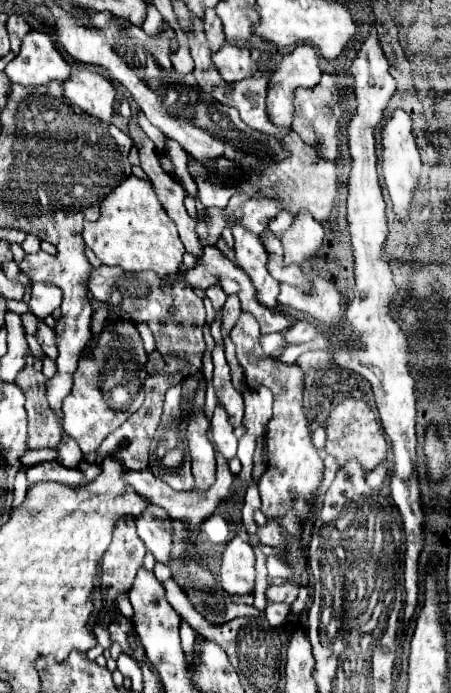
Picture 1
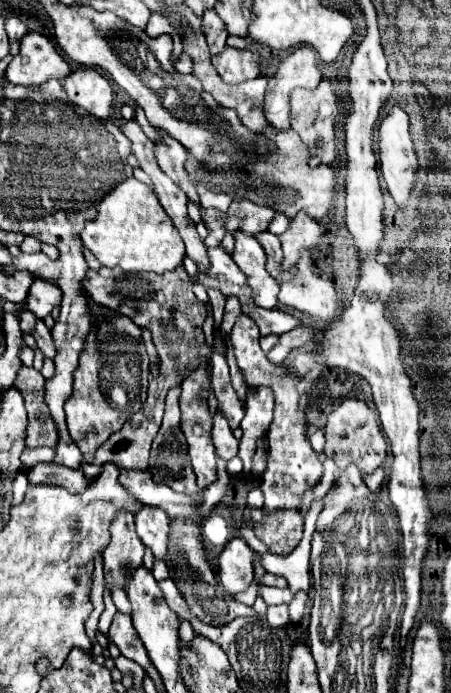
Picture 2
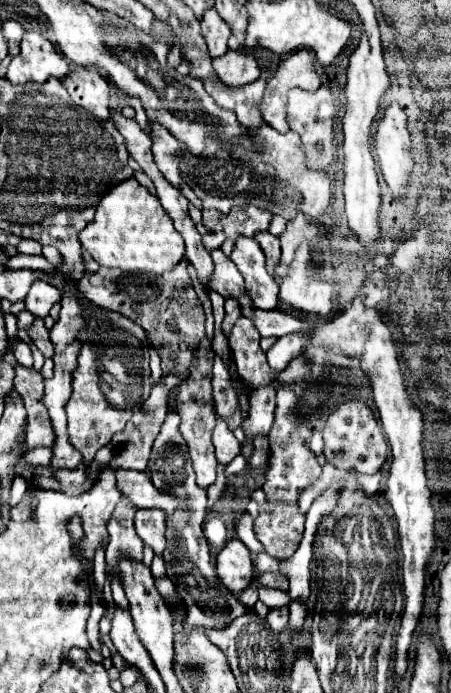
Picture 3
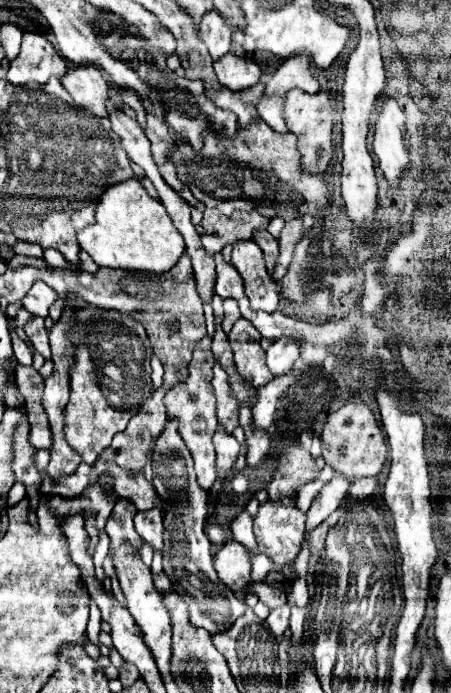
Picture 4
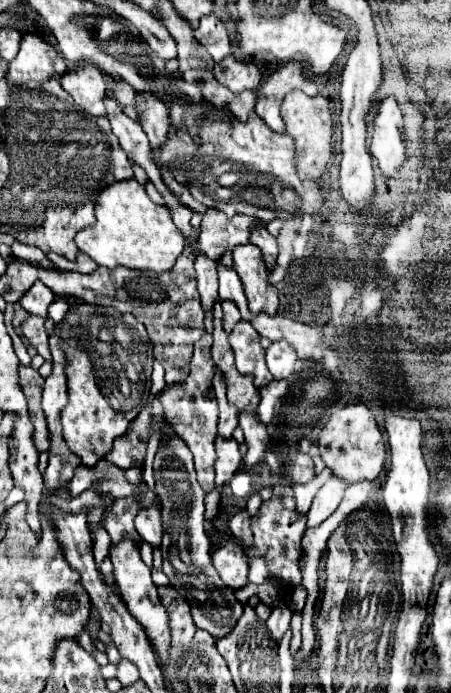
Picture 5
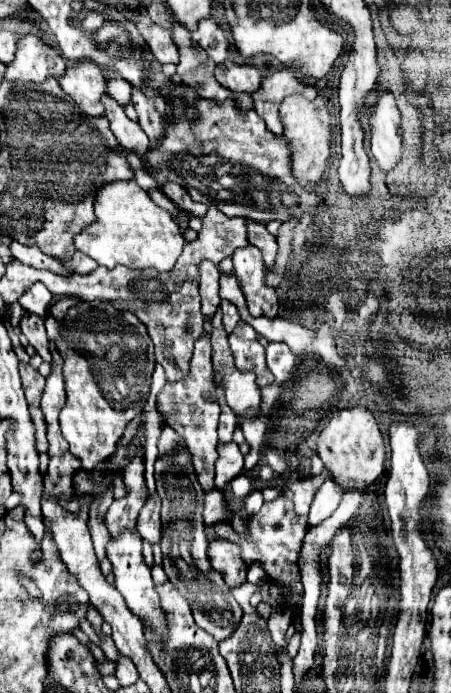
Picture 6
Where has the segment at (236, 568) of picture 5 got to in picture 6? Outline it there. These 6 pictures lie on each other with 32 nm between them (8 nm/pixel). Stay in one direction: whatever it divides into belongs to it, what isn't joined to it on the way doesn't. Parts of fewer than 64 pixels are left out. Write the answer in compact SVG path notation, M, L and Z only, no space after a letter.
M212 536L210 546L208 546L208 558L210 558L212 568L222 574L224 582L230 588L242 586L246 582L248 566L240 556L232 554L232 542Z

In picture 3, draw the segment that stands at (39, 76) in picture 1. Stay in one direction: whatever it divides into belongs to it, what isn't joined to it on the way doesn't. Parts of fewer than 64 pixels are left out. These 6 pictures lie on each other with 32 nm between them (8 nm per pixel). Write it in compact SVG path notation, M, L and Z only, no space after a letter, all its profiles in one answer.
M24 34L20 54L12 58L6 78L12 84L42 84L48 78L62 80L68 70L68 62L56 52L52 42L38 34Z

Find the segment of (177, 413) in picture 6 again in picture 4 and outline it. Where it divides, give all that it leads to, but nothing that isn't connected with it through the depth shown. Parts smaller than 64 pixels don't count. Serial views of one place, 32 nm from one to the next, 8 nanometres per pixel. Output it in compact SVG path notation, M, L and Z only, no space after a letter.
M204 336L200 340L200 344L196 344L194 358L190 362L190 376L184 382L170 388L166 398L164 398L168 416L176 416L180 420L178 432L184 438L184 442L186 442L192 458L194 458L194 470L198 474L199 483L202 483L204 487L209 485L209 480L210 485L211 480L212 484L216 480L216 453L214 446L212 446L212 434L214 434L214 430L218 426L218 420L216 420L214 390L212 390L212 384L210 384L212 366L214 366L214 354L210 350L210 342L212 342L212 338Z

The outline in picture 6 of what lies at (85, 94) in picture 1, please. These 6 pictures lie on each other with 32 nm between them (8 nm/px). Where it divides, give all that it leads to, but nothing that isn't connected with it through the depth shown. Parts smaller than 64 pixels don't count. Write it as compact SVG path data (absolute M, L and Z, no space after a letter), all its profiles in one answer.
M78 62L68 66L60 78L60 86L84 114L104 116L104 104L100 98L106 92L106 78L96 64Z

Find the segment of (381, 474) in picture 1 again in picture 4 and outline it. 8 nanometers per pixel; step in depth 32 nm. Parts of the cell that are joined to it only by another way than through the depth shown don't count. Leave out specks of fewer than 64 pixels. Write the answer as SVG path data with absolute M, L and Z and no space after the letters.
M374 476L374 478L360 478L360 480L356 480L356 482L348 488L348 494L350 494L352 498L358 498L358 496L370 498L372 492L376 490L376 486L378 486L378 476Z

